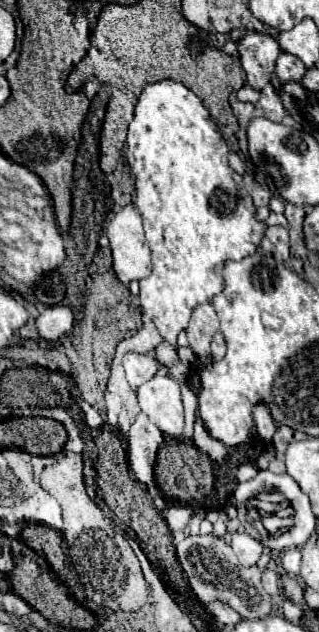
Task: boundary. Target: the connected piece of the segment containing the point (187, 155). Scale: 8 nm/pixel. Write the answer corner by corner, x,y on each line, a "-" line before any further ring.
166,79
144,87
128,127
126,159
136,175
136,207
144,219
146,239
152,249
152,273
140,279
140,307
154,321
158,333
177,349
178,333
188,327
192,309
204,301
212,301
224,289
224,261
254,255
268,225
256,219
256,207
244,189
242,175
230,169
228,145
210,119
210,113
182,83

